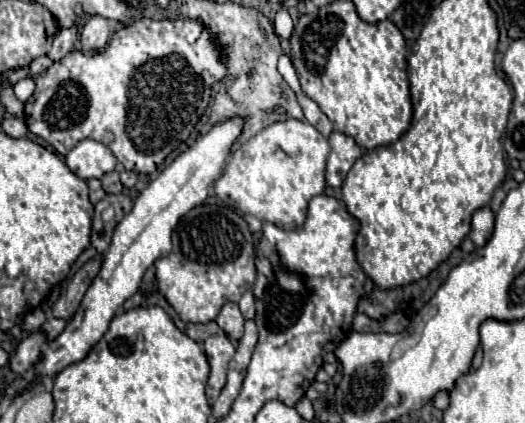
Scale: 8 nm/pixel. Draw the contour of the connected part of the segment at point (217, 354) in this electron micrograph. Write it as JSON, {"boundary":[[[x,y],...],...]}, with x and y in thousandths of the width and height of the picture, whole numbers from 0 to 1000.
{"boundary":[[[404,792],[389,806],[389,835],[400,858],[400,896],[392,934],[408,943],[430,910],[430,877],[438,849],[446,844],[446,816],[438,811],[438,801],[430,801],[430,792]]]}

